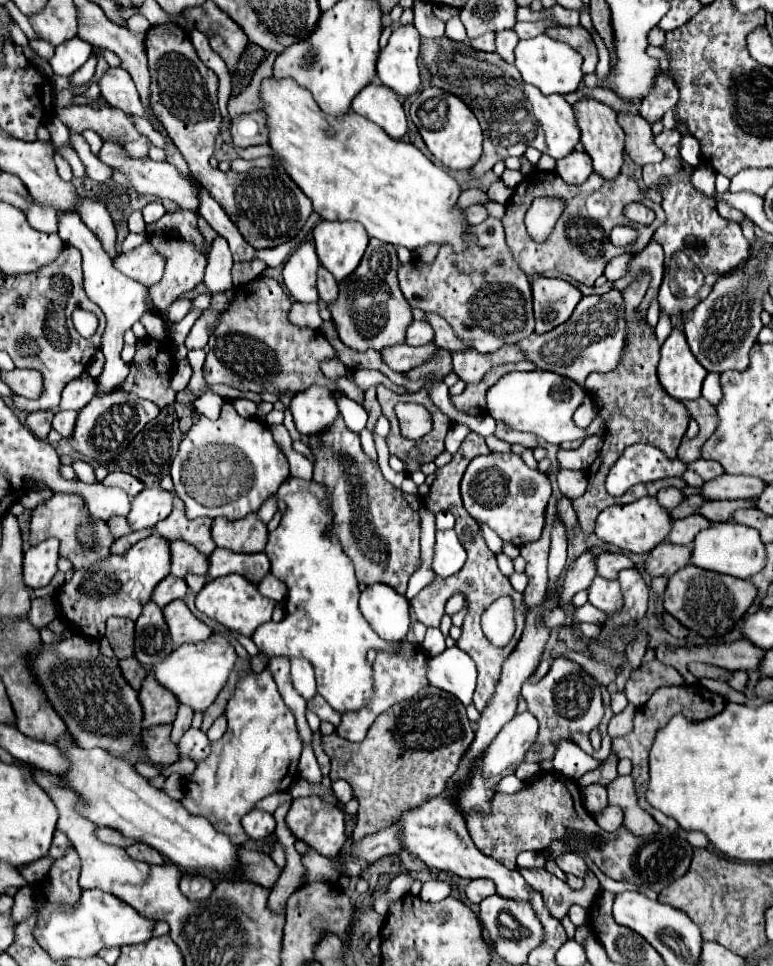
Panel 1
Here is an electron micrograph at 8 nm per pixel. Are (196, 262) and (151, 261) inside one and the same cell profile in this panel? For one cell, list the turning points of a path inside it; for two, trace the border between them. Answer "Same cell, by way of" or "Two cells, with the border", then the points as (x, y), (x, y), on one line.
Two cells, with the border (146, 242), (150, 242), (152, 244), (152, 247), (155, 247), (156, 251), (160, 255), (163, 255), (165, 259), (163, 277), (152, 288), (149, 288)

